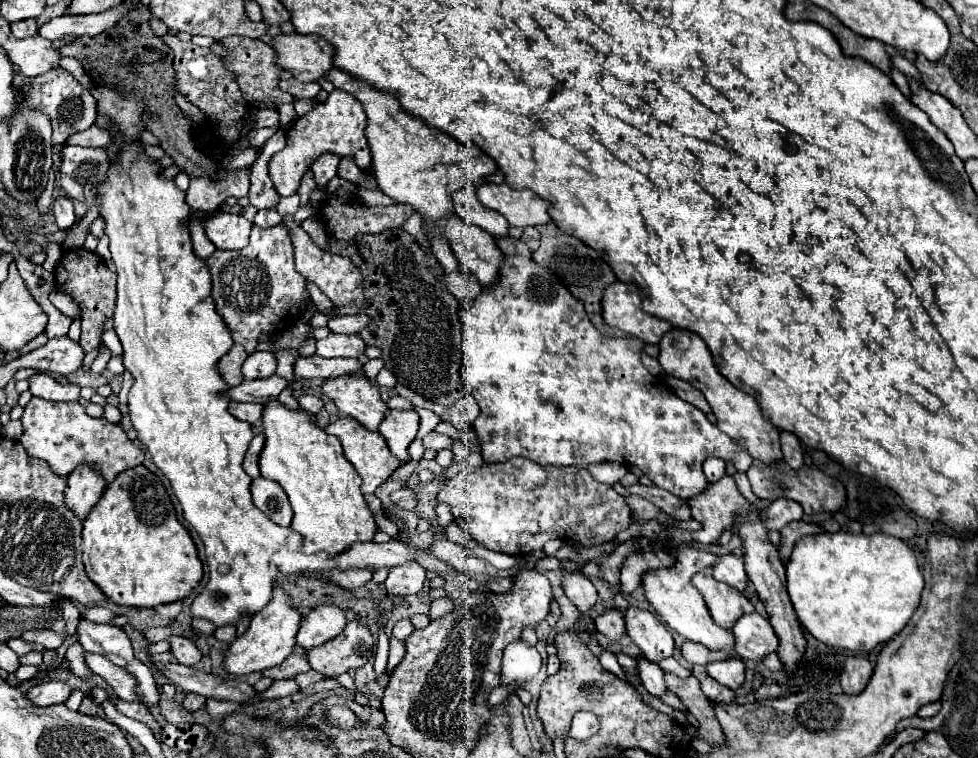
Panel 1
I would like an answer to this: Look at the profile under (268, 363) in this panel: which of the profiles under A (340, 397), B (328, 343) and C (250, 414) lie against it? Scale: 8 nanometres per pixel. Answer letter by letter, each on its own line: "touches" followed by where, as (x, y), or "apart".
A: apart
B: apart
C: apart

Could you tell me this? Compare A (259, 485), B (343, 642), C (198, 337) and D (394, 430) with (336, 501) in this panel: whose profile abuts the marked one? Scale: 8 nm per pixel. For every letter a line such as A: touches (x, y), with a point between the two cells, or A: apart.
A: touches (284, 493)
B: apart
C: touches (323, 551)
D: apart

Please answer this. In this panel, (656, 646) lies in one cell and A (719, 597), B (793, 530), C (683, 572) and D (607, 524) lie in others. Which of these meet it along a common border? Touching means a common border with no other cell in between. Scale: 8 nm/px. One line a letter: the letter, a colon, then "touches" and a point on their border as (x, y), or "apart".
A: apart
B: apart
C: touches (663, 621)
D: apart

